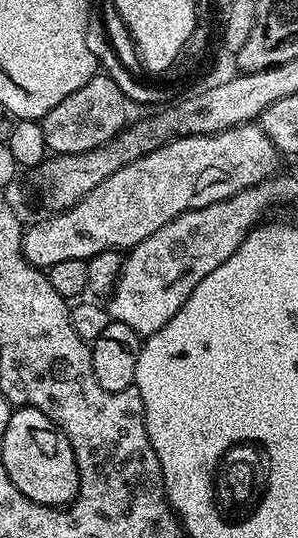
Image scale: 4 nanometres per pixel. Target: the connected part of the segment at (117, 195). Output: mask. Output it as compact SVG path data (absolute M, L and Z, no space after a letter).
M247 122L244 126L234 126L228 130L219 130L215 134L185 134L178 138L172 138L170 142L167 142L163 146L156 146L155 149L151 150L145 156L141 156L137 160L133 160L129 164L117 168L117 172L113 172L113 176L101 180L101 184L97 184L97 188L93 188L93 192L86 194L77 205L71 206L67 210L52 213L50 216L47 216L51 218L37 223L36 226L28 225L23 232L23 255L27 257L29 264L46 268L57 264L61 260L89 259L106 250L130 251L132 246L141 244L141 240L145 240L145 236L153 236L153 232L157 232L157 228L165 228L165 224L169 224L169 220L173 220L190 210L205 208L209 204L217 204L221 200L229 200L233 196L237 196L237 192L267 181L272 174L280 169L279 161L281 161L279 149L271 143L269 136L265 136L262 125L256 124L255 122Z

